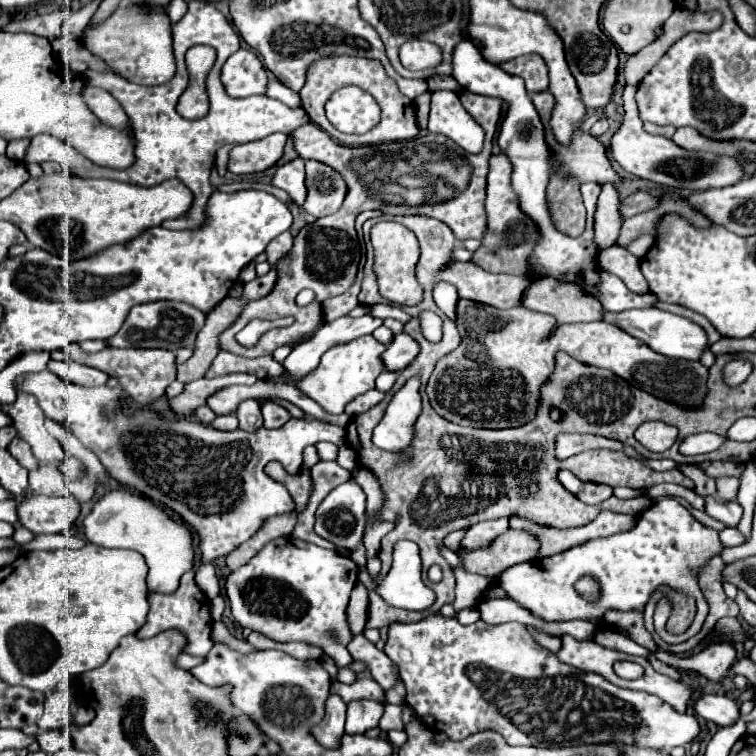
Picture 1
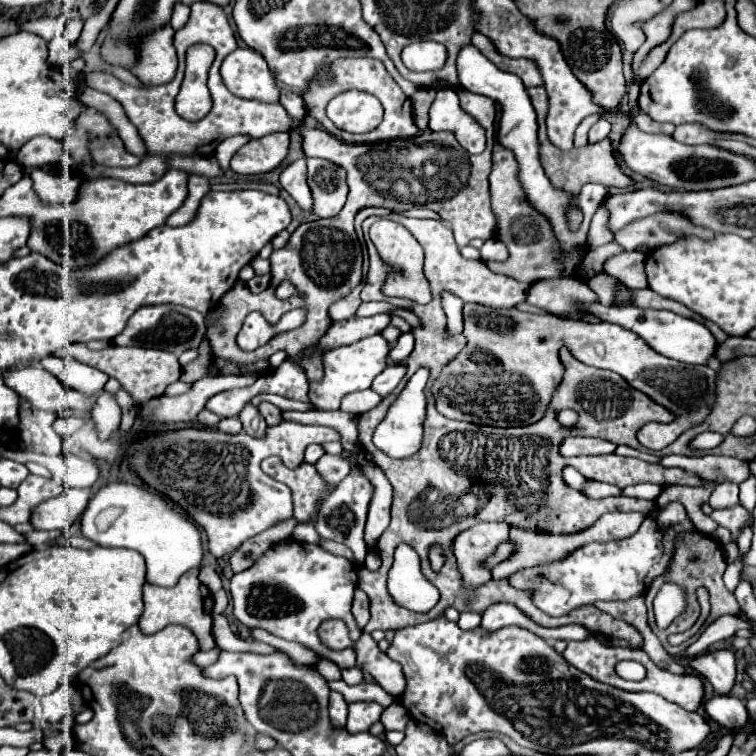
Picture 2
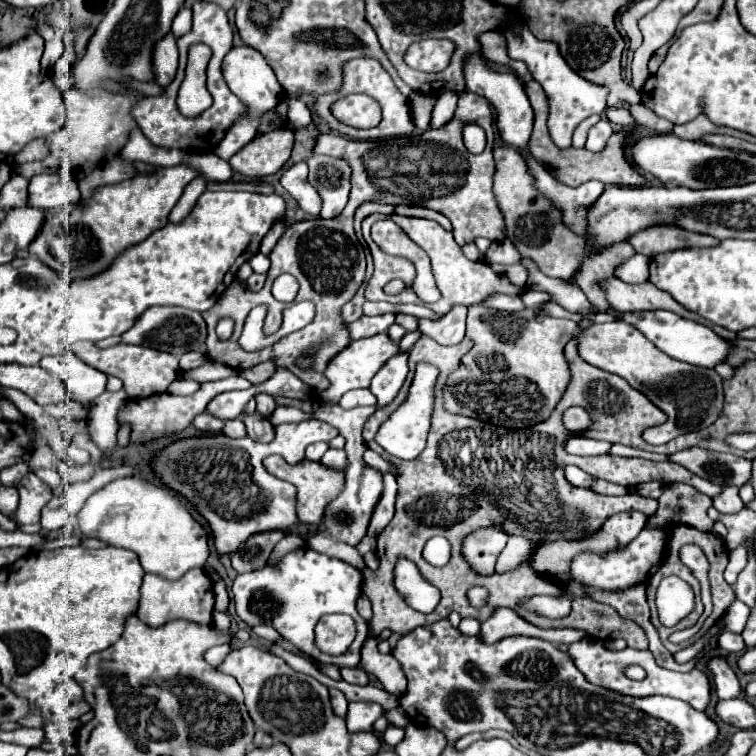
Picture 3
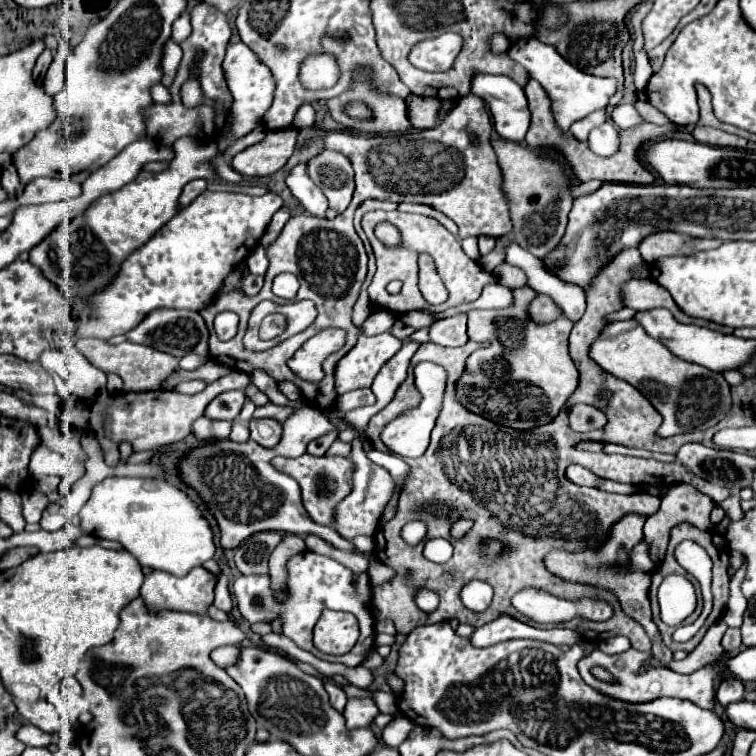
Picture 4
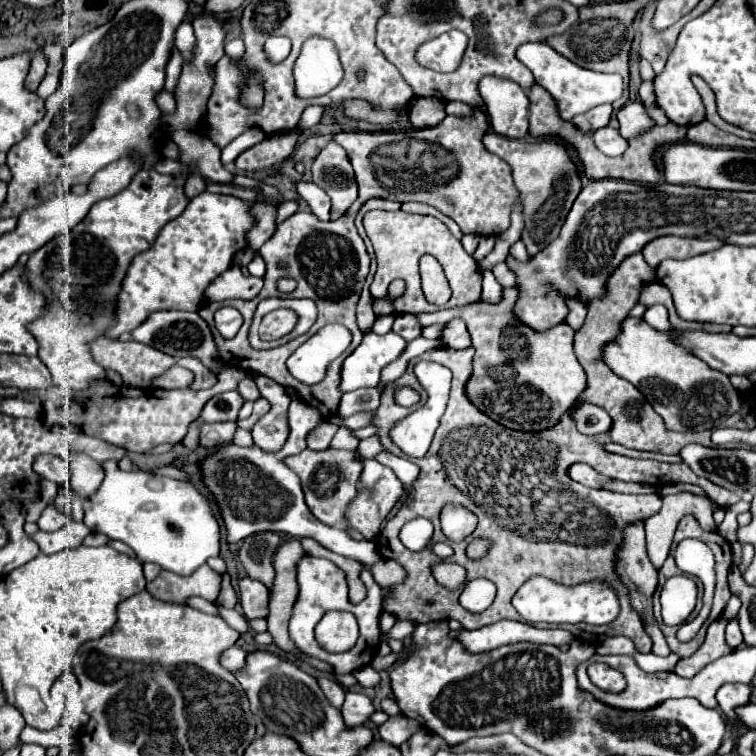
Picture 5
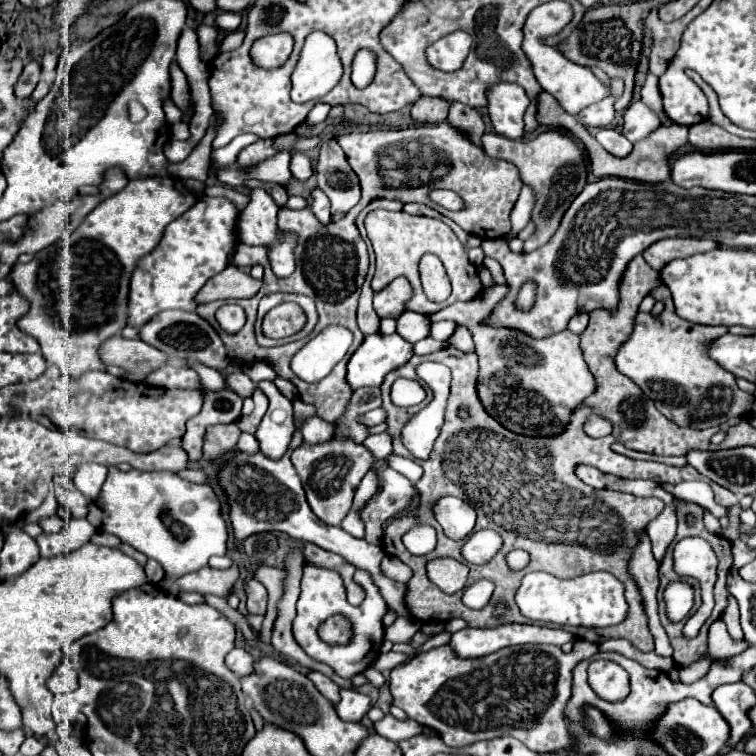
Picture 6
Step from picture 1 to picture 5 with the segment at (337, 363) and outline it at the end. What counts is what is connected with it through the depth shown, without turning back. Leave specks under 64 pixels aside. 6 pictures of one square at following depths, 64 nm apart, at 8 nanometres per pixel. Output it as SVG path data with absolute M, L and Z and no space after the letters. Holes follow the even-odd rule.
M394 332L384 336L364 334L362 344L344 360L342 366L342 392L358 390L364 386L378 386L384 366L400 358L406 348L406 340Z

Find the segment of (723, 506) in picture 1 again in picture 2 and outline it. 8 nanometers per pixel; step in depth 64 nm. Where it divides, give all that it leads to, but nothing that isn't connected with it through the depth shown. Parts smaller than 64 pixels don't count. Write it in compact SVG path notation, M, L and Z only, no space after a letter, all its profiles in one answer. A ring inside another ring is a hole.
M734 506L734 508L728 508L728 510L714 510L712 518L720 526L724 526L724 528L730 530L732 542L736 542L736 538L740 536L740 530L744 526L752 526L752 522L754 522L752 512L748 512L744 506Z

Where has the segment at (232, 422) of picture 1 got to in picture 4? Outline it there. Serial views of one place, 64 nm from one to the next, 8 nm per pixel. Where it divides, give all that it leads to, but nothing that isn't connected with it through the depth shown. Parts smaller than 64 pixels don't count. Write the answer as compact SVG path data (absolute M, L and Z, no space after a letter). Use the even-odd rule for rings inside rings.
M236 420L236 422L234 422L234 426L232 426L230 440L232 440L232 442L246 442L248 438L250 438L250 430L248 430L248 426L246 426L246 424L242 424L240 420Z

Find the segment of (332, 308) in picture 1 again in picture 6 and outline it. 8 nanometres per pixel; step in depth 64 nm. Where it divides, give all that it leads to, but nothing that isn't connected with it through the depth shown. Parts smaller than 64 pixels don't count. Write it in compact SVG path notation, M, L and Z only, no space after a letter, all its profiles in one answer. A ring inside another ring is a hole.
M372 258L372 266L370 272L366 276L366 282L362 286L362 296L360 296L360 304L358 304L358 326L360 330L378 330L380 328L380 318L376 316L374 308L372 308L372 288L370 288L370 278L374 272L374 258Z

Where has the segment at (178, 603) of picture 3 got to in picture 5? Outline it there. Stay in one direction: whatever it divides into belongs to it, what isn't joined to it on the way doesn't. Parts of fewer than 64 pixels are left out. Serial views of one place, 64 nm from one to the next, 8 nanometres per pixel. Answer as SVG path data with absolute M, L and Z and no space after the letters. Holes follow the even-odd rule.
M204 564L190 576L176 576L164 570L154 582L148 582L146 588L158 600L184 602L188 596L202 596L206 600L214 600L220 594L220 584L222 576L208 564Z

